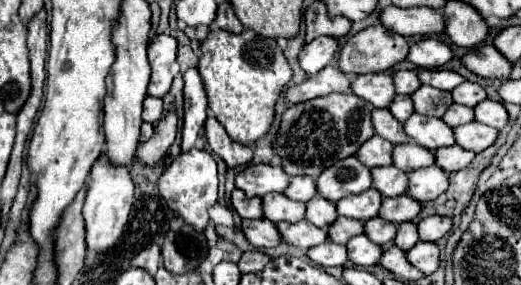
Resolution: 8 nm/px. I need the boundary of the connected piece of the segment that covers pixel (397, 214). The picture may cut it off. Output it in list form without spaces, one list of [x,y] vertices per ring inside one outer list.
[[[400,194],[396,198],[382,198],[382,206],[380,206],[380,218],[400,224],[400,222],[410,222],[418,216],[420,212],[420,204],[414,202],[408,194]]]

